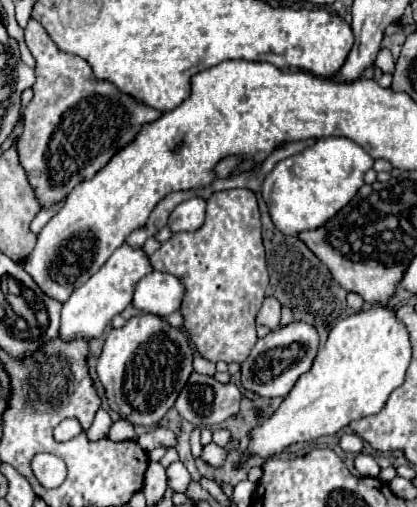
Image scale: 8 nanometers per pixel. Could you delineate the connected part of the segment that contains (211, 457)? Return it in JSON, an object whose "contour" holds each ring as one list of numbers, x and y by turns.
{"contour":[[210,443,210,445,208,445,208,447,204,447,204,451,202,451,202,459,204,459,206,463,214,465,214,467,220,467,220,465,224,463,224,459,226,459,228,449,230,449,232,445,234,445,234,443,228,443,226,447,218,447,218,445]]}

